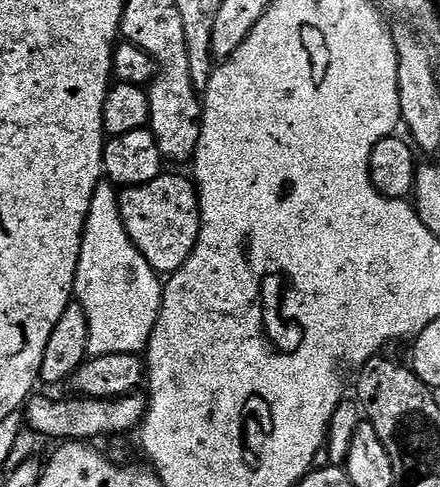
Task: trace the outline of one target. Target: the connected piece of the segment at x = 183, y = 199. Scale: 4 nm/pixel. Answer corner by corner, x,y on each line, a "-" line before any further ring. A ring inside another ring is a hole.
161,174
153,182
124,187
119,192
119,209
125,230
139,253
158,274
175,272
193,254
199,241
201,214
199,189
194,179

